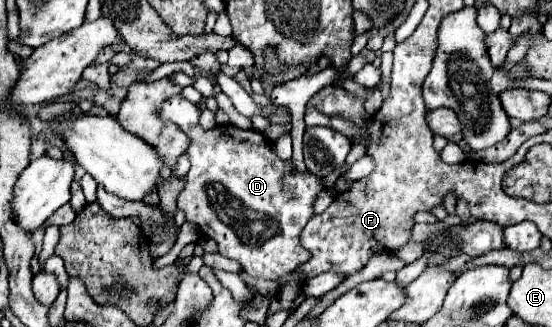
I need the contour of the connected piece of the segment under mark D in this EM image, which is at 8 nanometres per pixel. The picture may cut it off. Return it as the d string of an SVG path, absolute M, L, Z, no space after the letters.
M174 95L160 105L160 117L164 121L176 123L190 139L190 147L186 149L190 157L190 171L184 175L186 185L176 197L178 209L186 213L190 223L198 225L200 233L218 243L218 251L224 257L238 261L248 275L278 279L294 271L300 263L310 259L310 251L300 245L300 233L308 219L314 215L312 205L316 195L322 191L320 179L312 173L298 173L292 161L280 161L262 133L254 129L244 131L232 123L216 125L214 129L206 131L200 127L200 114L201 109L186 101L182 95Z

